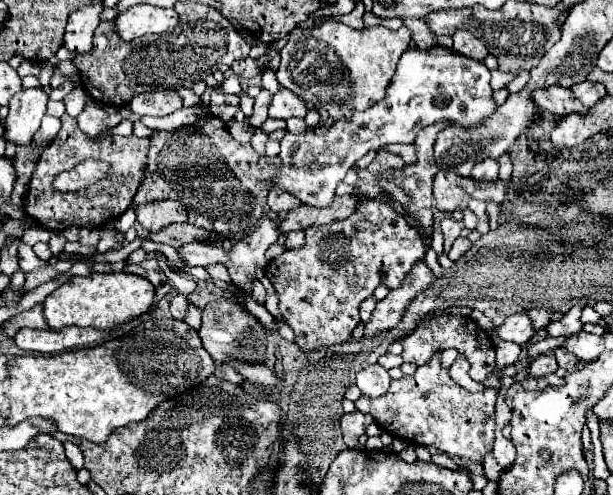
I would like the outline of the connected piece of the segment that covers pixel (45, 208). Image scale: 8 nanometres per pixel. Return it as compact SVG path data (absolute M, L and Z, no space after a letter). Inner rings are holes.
M64 113L60 117L62 129L54 137L54 141L46 147L44 155L40 157L40 163L32 175L32 181L28 185L28 195L24 201L24 211L26 215L34 217L42 227L50 231L64 231L68 227L98 227L100 223L112 219L118 219L132 203L132 197L138 191L142 171L146 165L146 153L148 153L148 139L140 139L136 135L100 135L100 137L88 137L86 133L80 131L78 123L74 117ZM94 159L94 161L104 161L110 165L110 171L104 179L100 179L96 185L84 187L80 191L70 191L70 193L58 193L52 189L52 179L60 171L74 169L78 163Z

